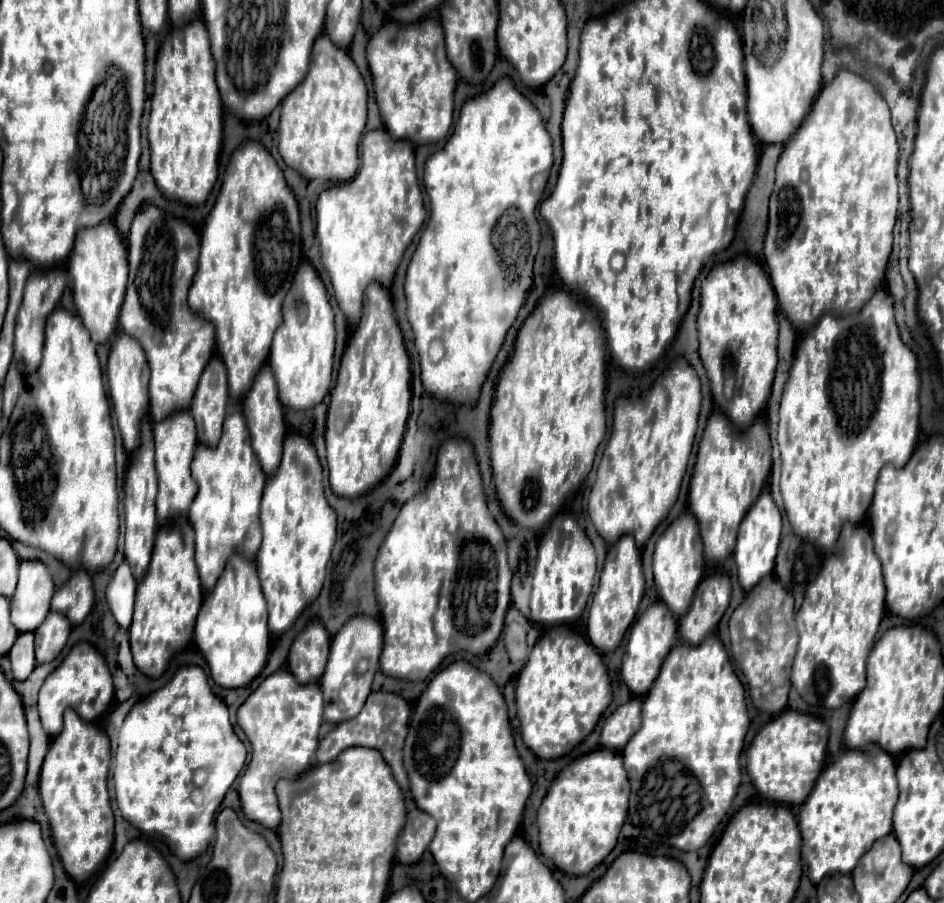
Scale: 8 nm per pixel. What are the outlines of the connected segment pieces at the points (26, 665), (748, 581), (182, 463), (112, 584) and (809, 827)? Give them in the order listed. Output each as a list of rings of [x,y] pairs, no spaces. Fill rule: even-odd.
[[[24,632],[24,636],[18,636],[12,650],[10,650],[10,660],[12,660],[12,674],[18,680],[26,680],[30,672],[36,666],[34,658],[34,634]]]
[[[764,488],[760,494],[760,500],[756,500],[756,504],[752,504],[752,508],[748,510],[748,516],[744,516],[744,520],[740,524],[736,552],[734,552],[734,560],[738,566],[738,580],[744,588],[744,592],[748,592],[752,586],[756,586],[764,576],[774,572],[774,558],[776,558],[778,542],[780,542],[780,528],[782,528],[780,510],[776,508],[776,504],[772,500],[770,490]]]
[[[176,412],[176,416],[168,416],[168,420],[154,424],[154,444],[156,444],[156,474],[158,474],[158,498],[156,498],[156,516],[158,522],[186,514],[194,496],[196,482],[190,476],[190,462],[194,456],[196,440],[196,424],[192,424],[190,412]]]
[[[124,560],[116,572],[112,574],[106,586],[106,600],[116,622],[122,628],[128,628],[132,622],[132,608],[134,608],[134,592],[136,592],[136,578],[132,576],[128,560]]]
[[[870,744],[868,750],[844,750],[838,760],[834,760],[822,770],[798,814],[798,824],[804,838],[802,858],[808,864],[808,874],[814,884],[818,884],[824,876],[832,876],[836,872],[850,874],[858,864],[860,856],[872,846],[872,842],[892,832],[892,812],[898,794],[900,792],[896,782],[896,760],[876,744]]]

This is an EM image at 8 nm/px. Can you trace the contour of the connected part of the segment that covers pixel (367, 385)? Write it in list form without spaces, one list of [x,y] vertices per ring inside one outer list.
[[[372,282],[366,288],[362,318],[340,360],[326,418],[330,488],[342,498],[372,490],[396,462],[410,414],[410,360],[390,292]]]

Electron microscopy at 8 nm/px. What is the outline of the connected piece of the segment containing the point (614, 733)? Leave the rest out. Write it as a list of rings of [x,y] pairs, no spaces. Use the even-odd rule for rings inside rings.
[[[632,696],[626,704],[618,706],[612,716],[604,722],[602,734],[600,734],[600,744],[608,750],[622,750],[630,736],[640,728],[642,720],[642,698]]]

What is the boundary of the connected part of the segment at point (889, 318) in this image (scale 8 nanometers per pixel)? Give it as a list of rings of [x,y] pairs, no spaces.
[[[878,288],[860,312],[852,316],[822,316],[818,324],[802,336],[780,400],[778,426],[778,446],[782,454],[780,490],[786,516],[800,538],[818,544],[822,552],[832,552],[842,524],[862,522],[870,508],[880,468],[884,464],[904,466],[912,456],[918,438],[918,394],[918,356],[900,336],[894,300],[886,288]]]

